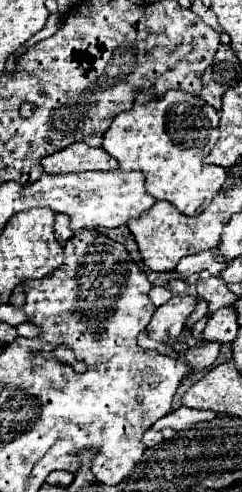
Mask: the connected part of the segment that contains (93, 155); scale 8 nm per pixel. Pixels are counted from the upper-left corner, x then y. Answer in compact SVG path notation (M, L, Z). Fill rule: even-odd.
M83 142L69 144L67 148L45 156L41 166L47 174L67 174L67 172L85 172L85 170L117 170L117 160L113 160L103 148L91 148Z

